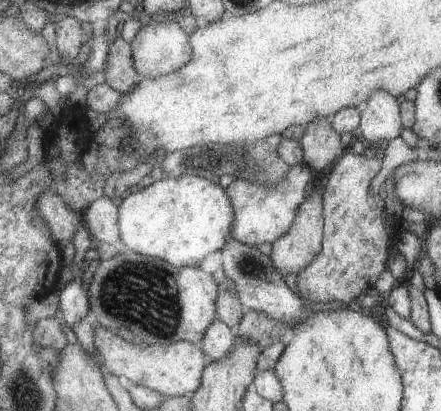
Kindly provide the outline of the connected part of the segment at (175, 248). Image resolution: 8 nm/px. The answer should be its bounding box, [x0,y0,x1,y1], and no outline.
[119,176,235,268]

